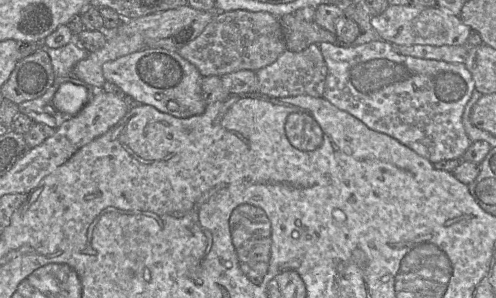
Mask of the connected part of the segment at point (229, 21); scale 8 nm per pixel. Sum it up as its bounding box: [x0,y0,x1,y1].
[177,10,285,77]

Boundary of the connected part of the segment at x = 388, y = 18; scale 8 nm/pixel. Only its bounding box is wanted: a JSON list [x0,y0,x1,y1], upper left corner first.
[371,5,472,45]

